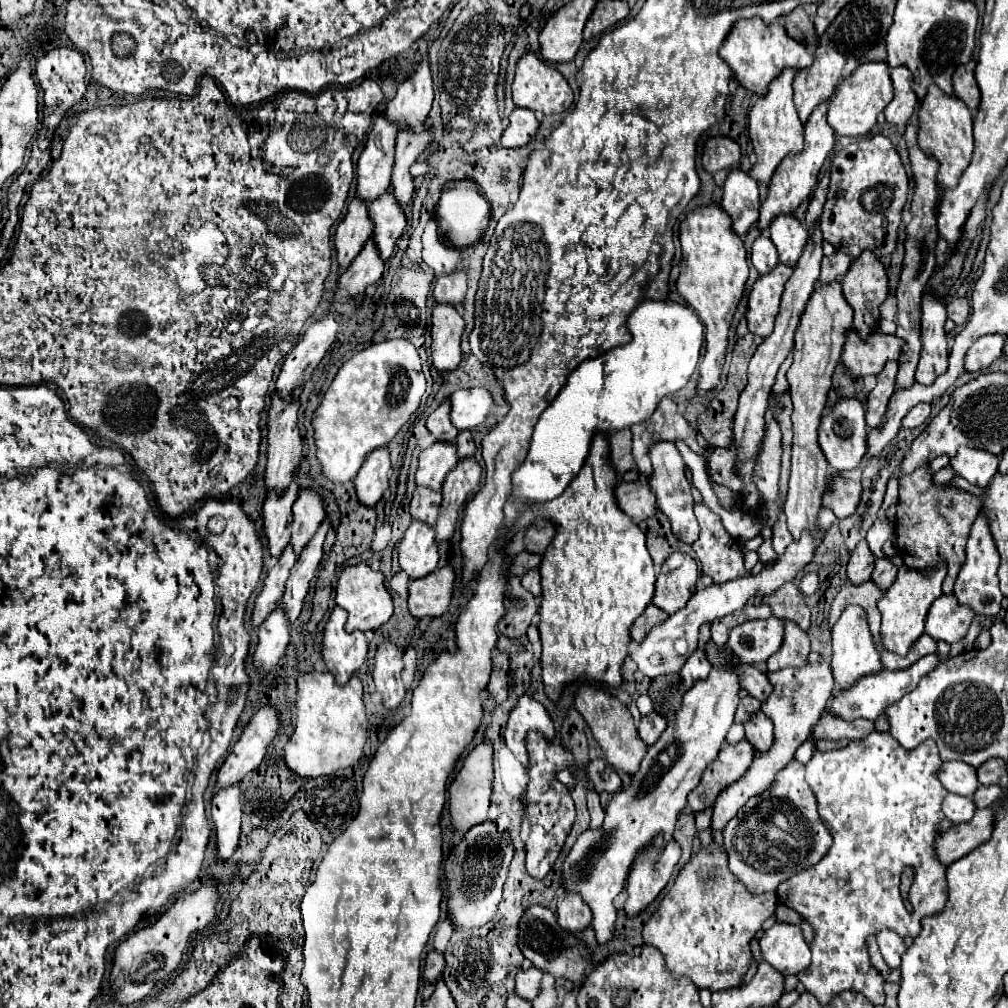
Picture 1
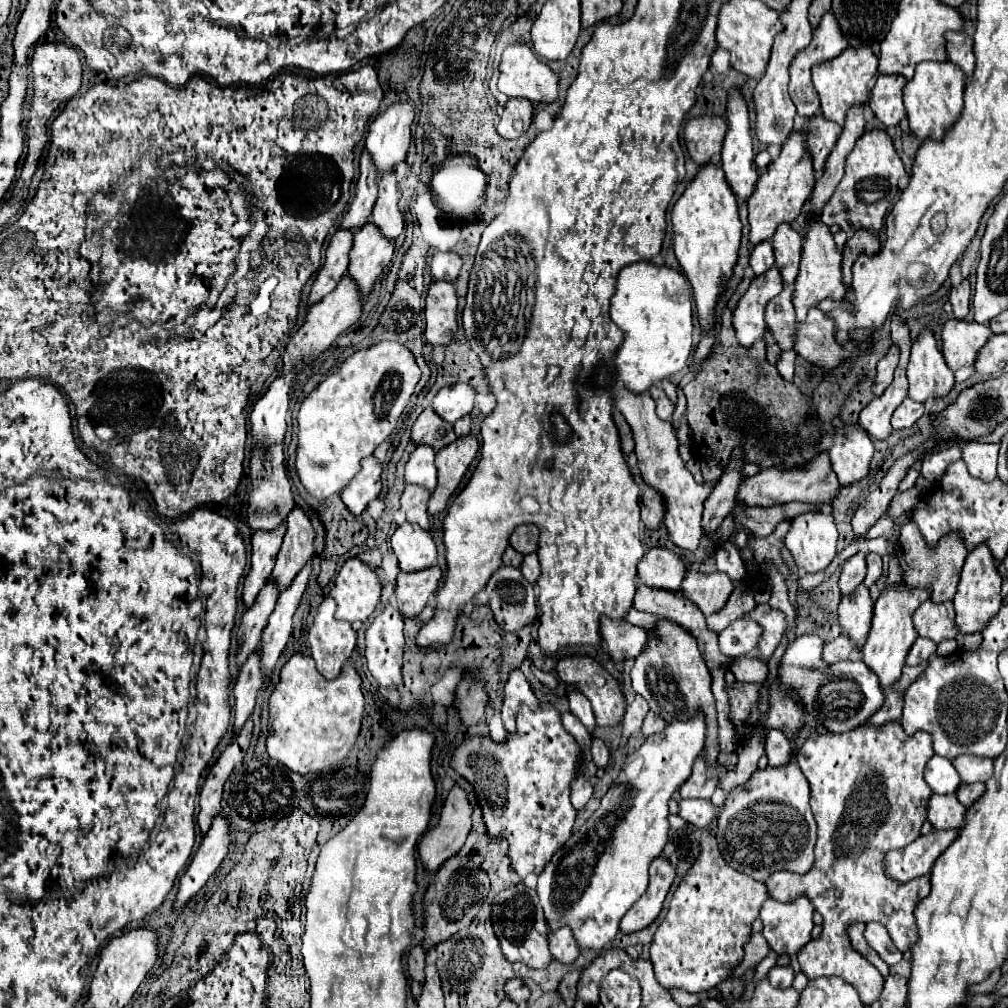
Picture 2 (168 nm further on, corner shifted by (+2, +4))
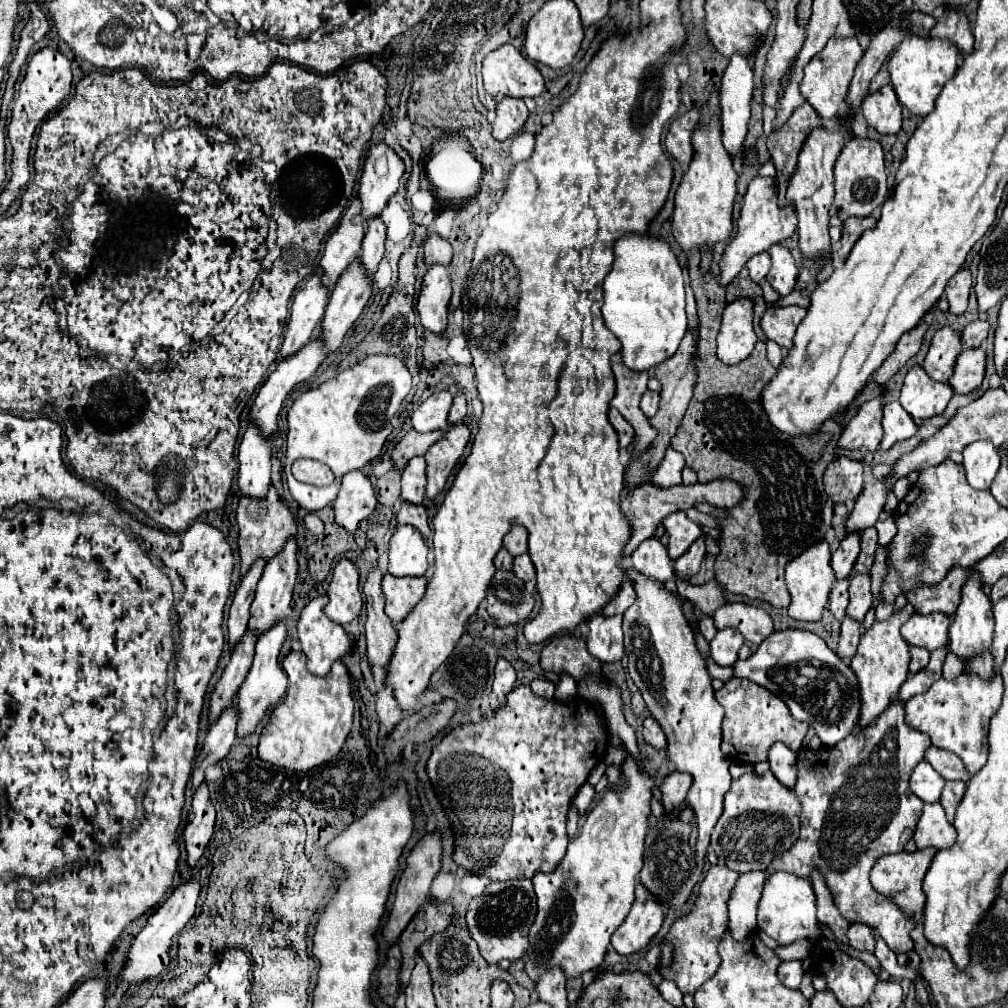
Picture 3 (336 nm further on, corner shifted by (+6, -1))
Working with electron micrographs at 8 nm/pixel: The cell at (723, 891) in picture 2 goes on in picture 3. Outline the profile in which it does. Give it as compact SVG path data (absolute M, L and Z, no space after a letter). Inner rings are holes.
M709 866L705 878L699 882L699 894L685 916L679 916L661 944L661 956L657 972L665 980L673 980L683 994L695 994L697 988L707 982L721 964L717 946L727 932L727 902L737 884L739 874L725 866Z

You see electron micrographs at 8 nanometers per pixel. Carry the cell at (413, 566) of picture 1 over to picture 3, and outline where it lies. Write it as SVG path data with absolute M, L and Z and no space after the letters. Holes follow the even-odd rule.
M399 526L389 542L389 574L423 576L429 548L413 526Z

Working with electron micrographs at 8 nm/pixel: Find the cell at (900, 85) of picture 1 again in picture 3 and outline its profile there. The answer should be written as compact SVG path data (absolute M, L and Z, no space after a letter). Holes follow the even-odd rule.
M891 84L869 94L861 104L861 112L867 124L875 128L879 134L897 134L901 130L901 110L903 108Z

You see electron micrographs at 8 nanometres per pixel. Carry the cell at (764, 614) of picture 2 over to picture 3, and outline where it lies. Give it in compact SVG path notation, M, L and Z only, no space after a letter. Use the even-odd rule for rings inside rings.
M743 602L727 604L719 610L715 610L713 620L715 620L717 630L733 626L751 644L761 644L769 634L775 632L773 620L763 608L755 608L755 606L749 606Z

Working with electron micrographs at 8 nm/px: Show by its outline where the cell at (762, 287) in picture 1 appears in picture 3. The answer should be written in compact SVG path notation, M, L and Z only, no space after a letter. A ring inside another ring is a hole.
M737 298L723 312L721 332L717 336L717 356L725 364L745 360L757 342L753 332L753 298Z

